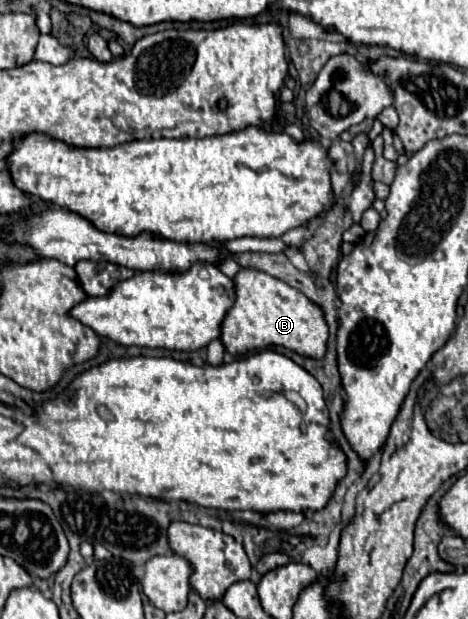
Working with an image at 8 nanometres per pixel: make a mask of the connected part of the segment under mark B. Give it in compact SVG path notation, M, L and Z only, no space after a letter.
M240 270L234 278L234 284L236 302L222 324L220 336L222 344L230 354L242 356L268 346L284 346L308 358L324 358L328 342L328 324L320 306L308 302L308 298L300 290L260 270Z

